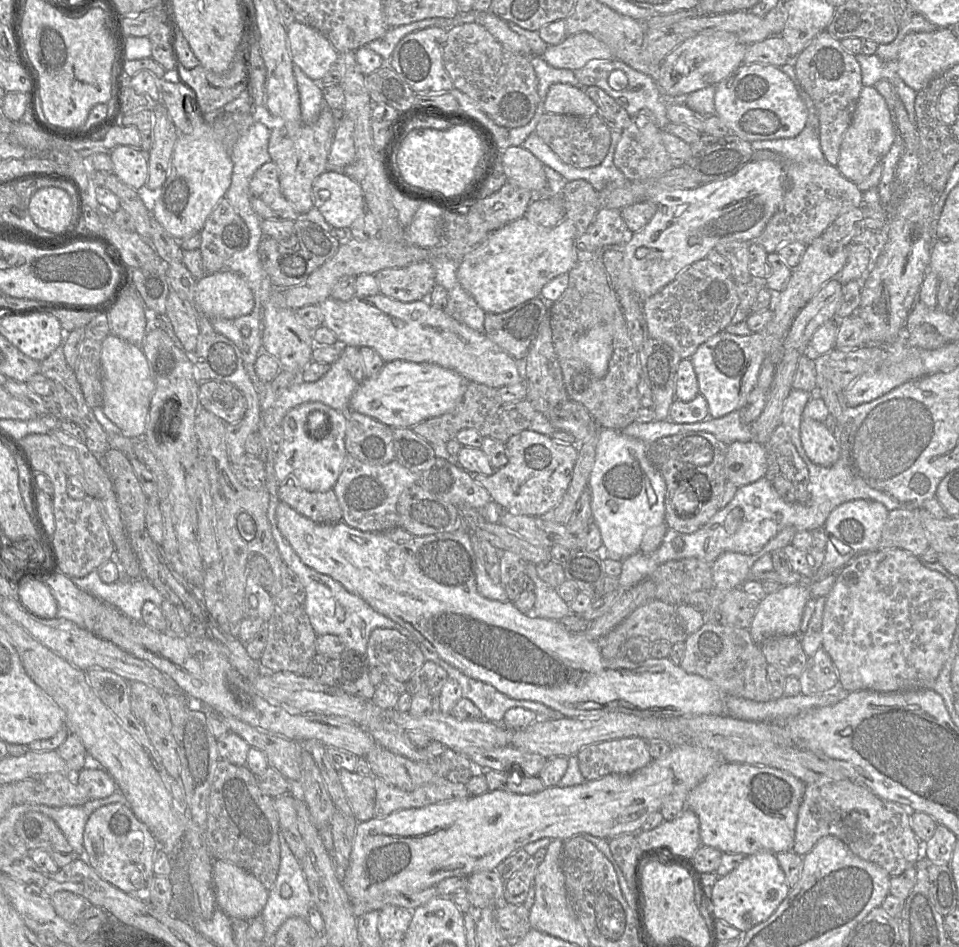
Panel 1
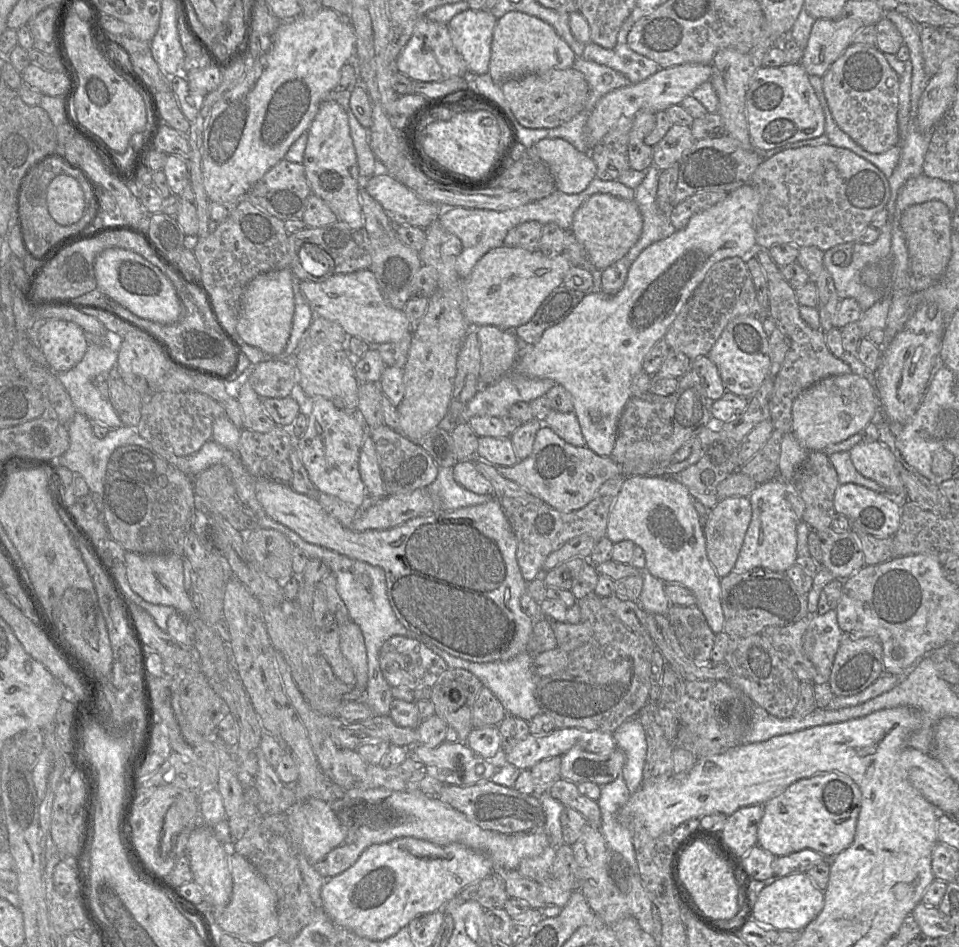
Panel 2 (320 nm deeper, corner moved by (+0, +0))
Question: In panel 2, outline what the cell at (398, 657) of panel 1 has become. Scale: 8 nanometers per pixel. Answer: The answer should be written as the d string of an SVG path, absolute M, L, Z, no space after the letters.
M394 635L386 640L379 652L380 668L391 687L415 690L432 687L440 675L449 667L439 655L430 650L425 643L406 636Z

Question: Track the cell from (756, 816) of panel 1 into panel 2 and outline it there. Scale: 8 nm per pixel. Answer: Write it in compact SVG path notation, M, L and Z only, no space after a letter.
M829 773L801 779L763 804L757 845L775 857L809 849L833 858L853 842L861 805L861 791L847 775Z

